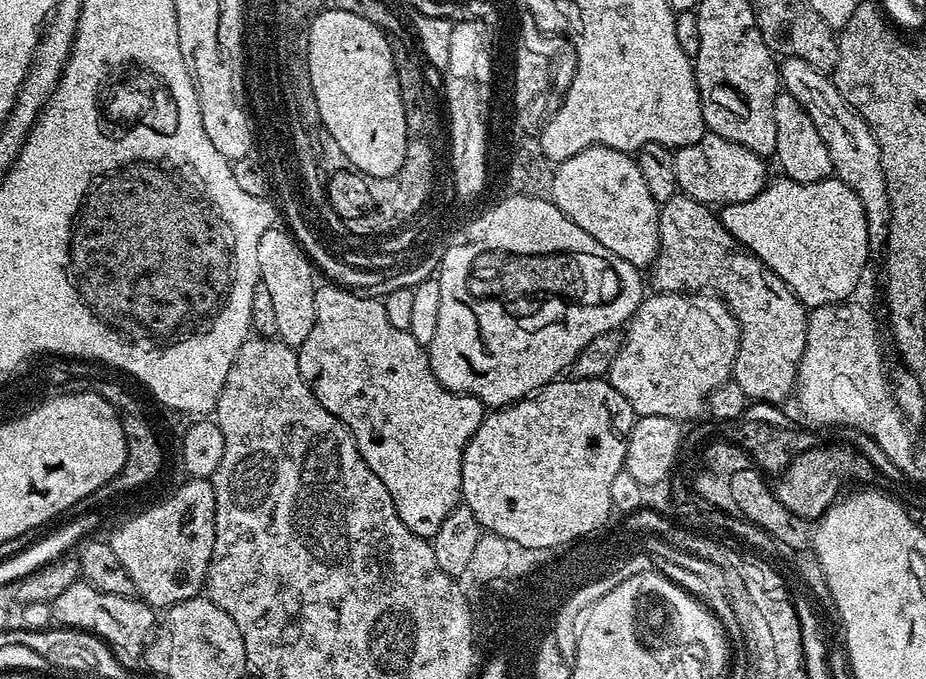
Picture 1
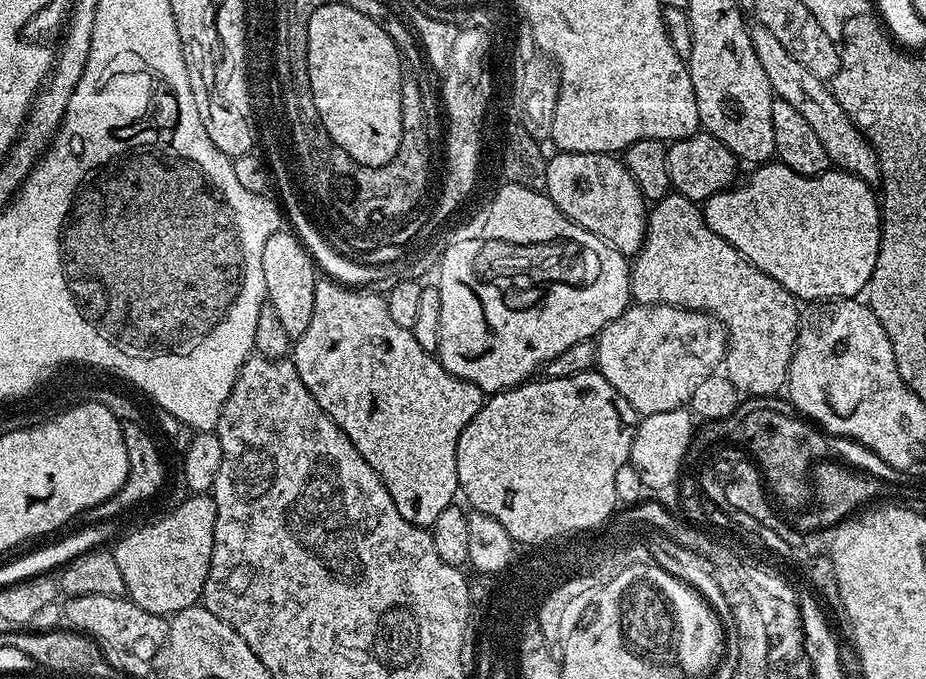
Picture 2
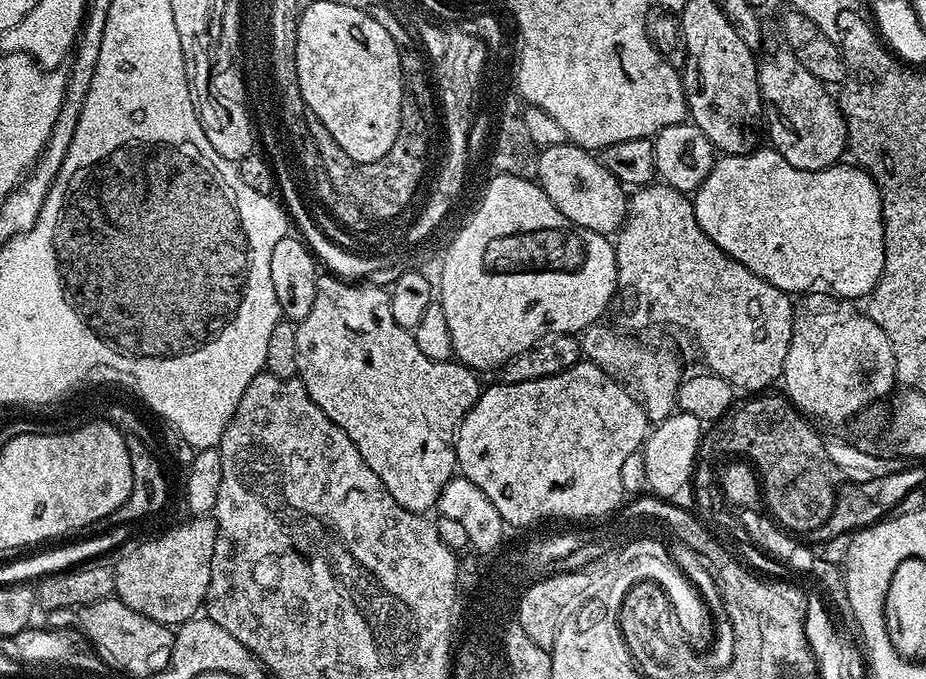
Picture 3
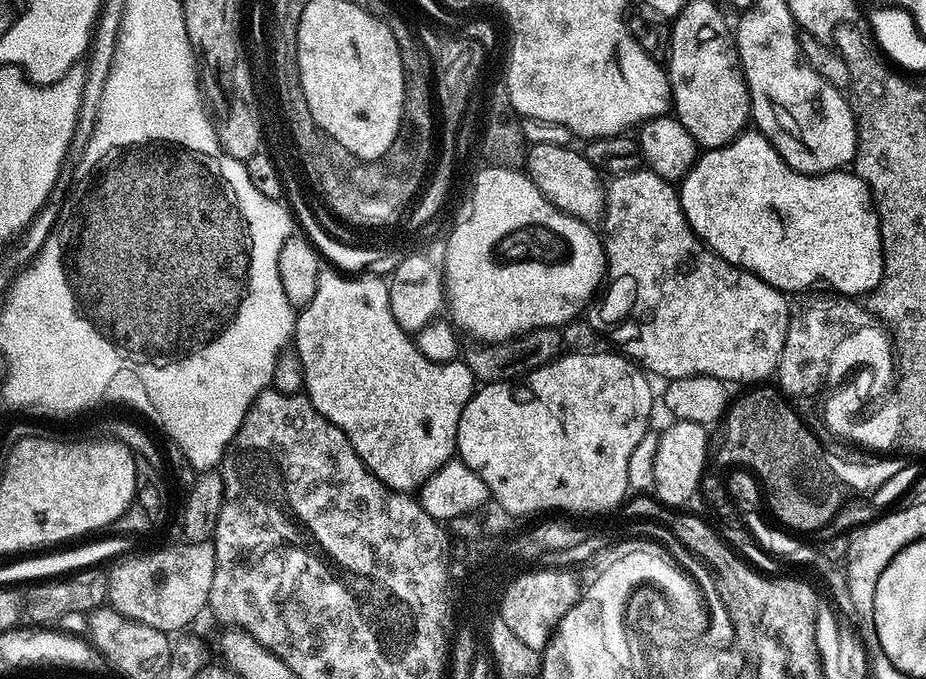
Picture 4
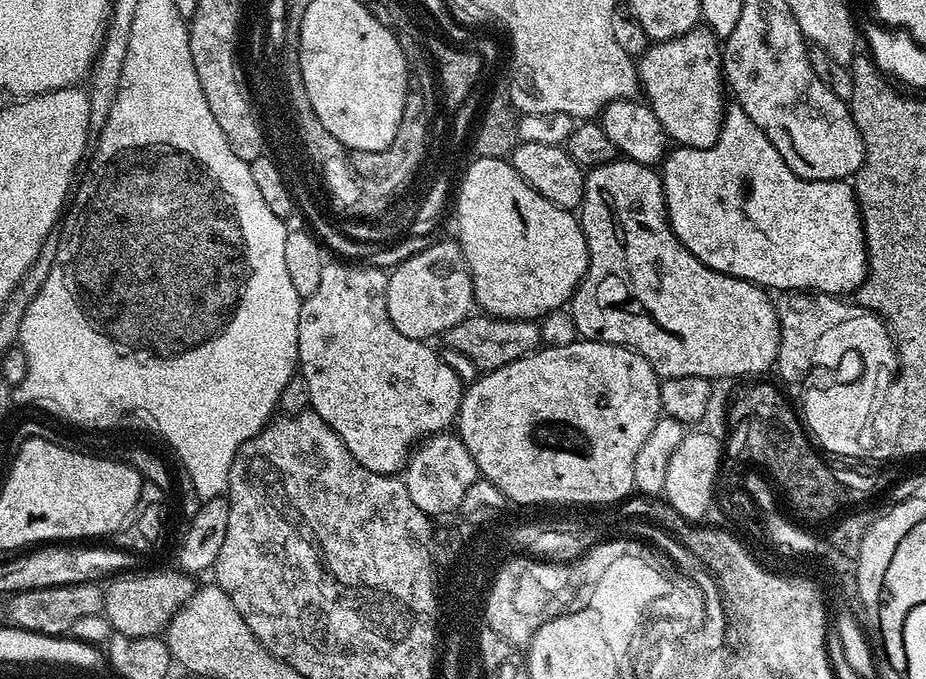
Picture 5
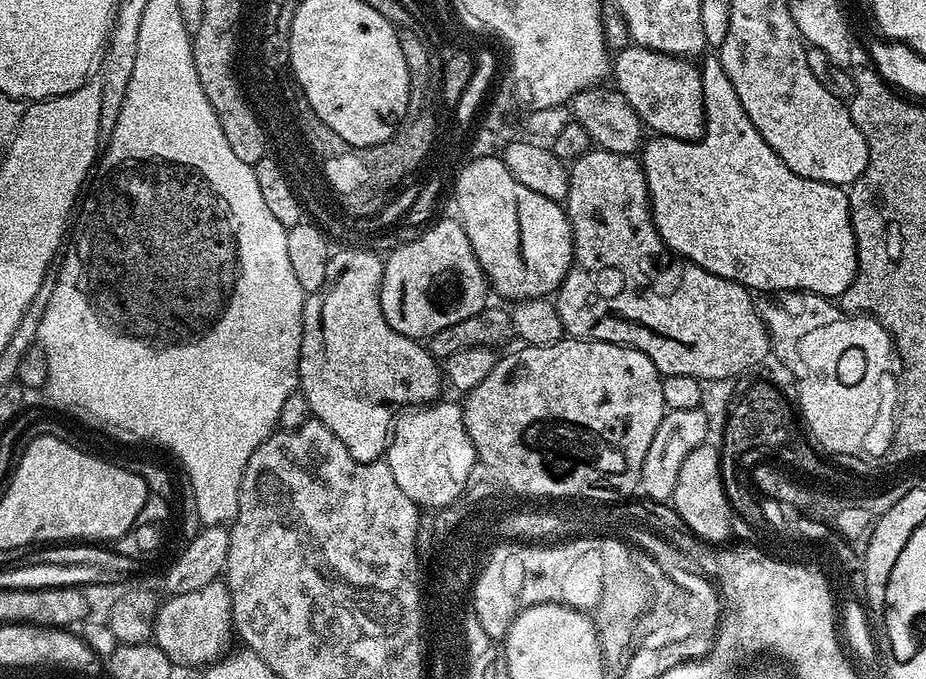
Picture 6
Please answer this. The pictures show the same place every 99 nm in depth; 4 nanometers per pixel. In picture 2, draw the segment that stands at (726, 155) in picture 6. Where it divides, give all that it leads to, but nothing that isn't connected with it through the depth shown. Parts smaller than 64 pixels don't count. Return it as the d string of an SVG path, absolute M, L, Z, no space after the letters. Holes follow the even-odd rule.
M779 162L759 165L753 172L756 173L744 185L741 183L739 186L733 186L727 192L719 192L711 196L710 199L703 201L702 211L710 230L714 230L714 234L726 238L726 242L730 242L730 246L734 246L734 250L738 250L751 264L758 266L758 270L770 274L770 278L774 278L774 282L778 282L792 296L796 297L797 301L819 302L822 300L859 297L872 280L872 275L876 269L876 259L880 253L882 208L878 203L877 193L876 196L872 193L873 187L869 183L860 180L858 176L853 176L846 171L829 170L820 173L819 176L803 176Z

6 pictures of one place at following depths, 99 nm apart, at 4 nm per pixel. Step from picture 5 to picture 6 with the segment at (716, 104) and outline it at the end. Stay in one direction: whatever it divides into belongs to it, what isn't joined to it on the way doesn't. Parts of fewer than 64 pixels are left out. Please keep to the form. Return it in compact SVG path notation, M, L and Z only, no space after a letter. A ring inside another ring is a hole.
M632 44L615 53L611 79L617 92L623 94L626 102L638 114L645 129L657 136L669 136L679 140L698 140L704 135L704 78L699 67L696 68L691 59L671 56L643 48L640 44Z

